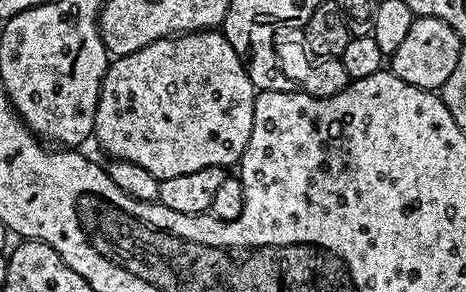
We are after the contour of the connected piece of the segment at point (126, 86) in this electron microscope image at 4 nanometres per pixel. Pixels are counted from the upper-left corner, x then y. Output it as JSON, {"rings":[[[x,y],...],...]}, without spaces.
{"rings":[[[202,29],[198,33],[180,33],[176,37],[165,37],[148,43],[148,47],[140,47],[140,51],[132,51],[132,55],[124,55],[111,60],[109,67],[106,68],[100,99],[96,107],[93,140],[98,141],[99,147],[107,153],[107,158],[136,163],[136,167],[144,167],[144,171],[152,171],[152,175],[156,175],[159,181],[172,179],[176,175],[188,175],[191,171],[200,171],[200,167],[237,166],[241,162],[242,153],[248,147],[248,139],[252,135],[255,96],[254,84],[252,79],[248,79],[248,71],[244,71],[244,63],[240,63],[240,55],[232,51],[232,43],[228,43],[228,39],[221,31]]]}

